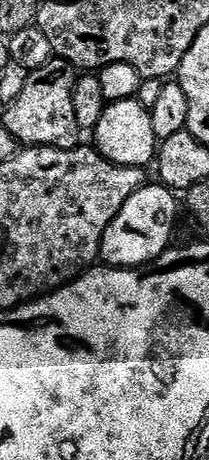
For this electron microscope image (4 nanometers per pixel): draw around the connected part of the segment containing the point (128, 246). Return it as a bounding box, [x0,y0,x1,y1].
[100,184,177,268]

